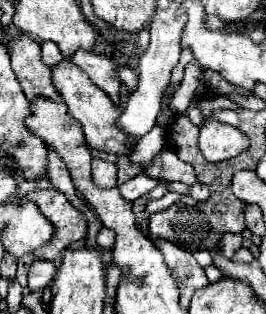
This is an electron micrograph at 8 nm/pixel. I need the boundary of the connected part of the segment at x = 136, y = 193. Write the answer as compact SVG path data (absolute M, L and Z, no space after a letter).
M140 173L140 175L136 175L134 179L122 183L118 189L120 189L120 195L122 195L126 201L134 201L134 199L142 197L144 193L148 193L150 189L154 189L156 185L158 185L156 179L150 179L150 177L146 177L144 173Z

